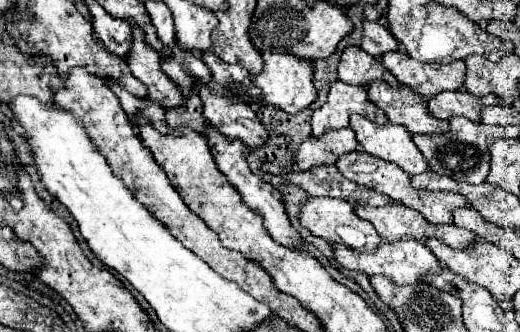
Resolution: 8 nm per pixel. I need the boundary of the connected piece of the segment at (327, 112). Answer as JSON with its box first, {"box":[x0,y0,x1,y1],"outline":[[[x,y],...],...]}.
{"box":[312,81,388,137],"outline":[[[342,81],[332,83],[328,101],[312,115],[312,135],[322,137],[330,129],[342,129],[350,125],[350,115],[358,113],[378,125],[388,125],[388,117],[382,109],[370,103],[364,87],[346,85]]]}

